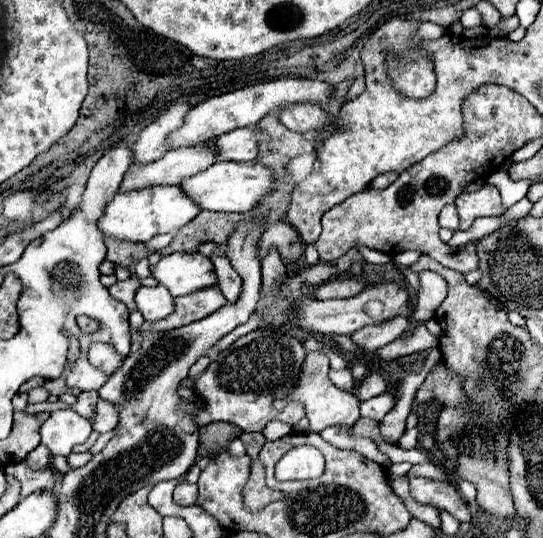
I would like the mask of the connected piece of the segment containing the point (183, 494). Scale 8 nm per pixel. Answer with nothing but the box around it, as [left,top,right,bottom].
[173,482,197,506]

